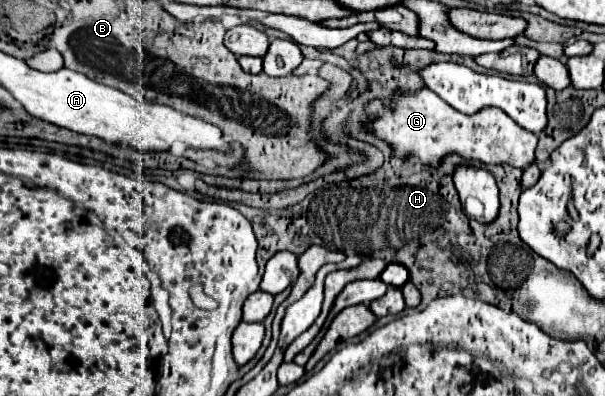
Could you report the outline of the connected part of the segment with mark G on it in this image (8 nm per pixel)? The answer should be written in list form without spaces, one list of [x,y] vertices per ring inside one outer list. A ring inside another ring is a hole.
[[[421,89],[417,95],[401,93],[395,111],[389,109],[387,99],[375,99],[369,103],[369,113],[377,115],[371,129],[393,145],[397,157],[407,157],[409,153],[419,157],[425,165],[437,165],[441,157],[449,153],[459,153],[465,159],[477,159],[481,163],[507,163],[519,169],[529,167],[535,159],[537,135],[521,129],[501,109],[485,107],[475,115],[463,115],[429,89]]]

